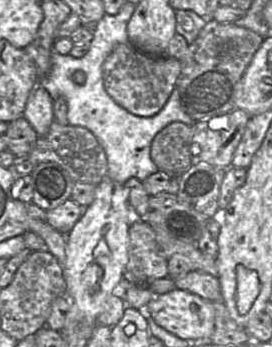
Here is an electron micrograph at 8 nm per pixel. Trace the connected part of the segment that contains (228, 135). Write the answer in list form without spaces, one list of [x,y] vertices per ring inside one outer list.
[[[242,109],[228,113],[229,127],[211,130],[205,120],[194,123],[191,144],[193,165],[201,162],[228,169],[251,116]]]

